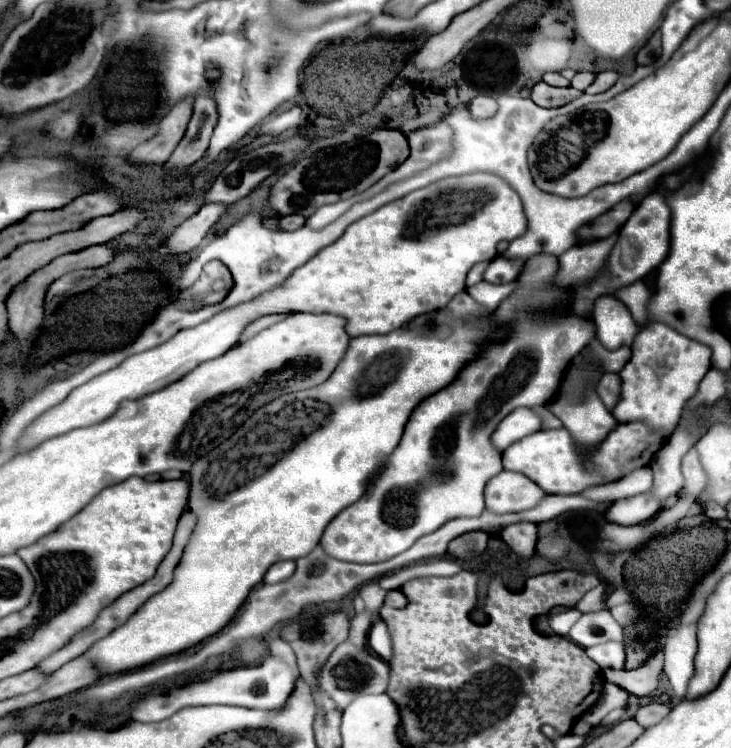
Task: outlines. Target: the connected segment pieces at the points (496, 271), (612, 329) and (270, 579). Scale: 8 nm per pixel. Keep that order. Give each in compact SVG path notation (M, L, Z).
M497 256L489 262L483 280L491 284L503 284L503 282L513 282L523 268L523 260L507 260L503 256Z
M611 294L599 296L595 300L593 320L597 324L597 338L607 350L633 346L637 332L641 332L641 328L647 326L647 324L639 326L633 320L629 308Z
M283 560L283 562L273 564L273 566L267 570L263 582L267 582L267 584L277 584L277 582L287 580L293 572L295 572L295 562L293 562L293 560Z

